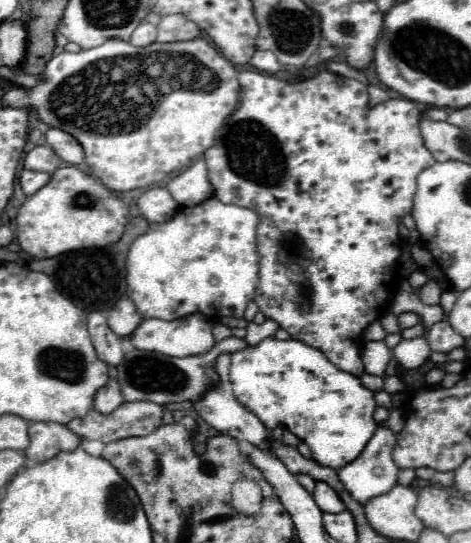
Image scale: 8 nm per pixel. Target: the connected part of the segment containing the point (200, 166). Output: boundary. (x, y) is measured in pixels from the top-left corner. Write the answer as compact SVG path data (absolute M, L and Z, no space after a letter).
M203 160L193 162L181 174L167 182L167 190L179 206L195 206L213 196L213 188L207 178L207 168Z

